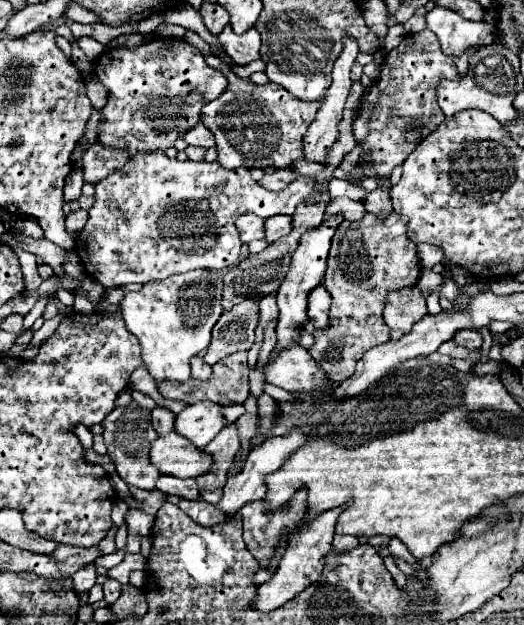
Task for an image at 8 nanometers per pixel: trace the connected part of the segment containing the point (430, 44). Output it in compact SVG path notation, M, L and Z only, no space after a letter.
M424 29L414 35L406 35L396 49L386 53L380 65L380 77L368 85L362 95L356 117L352 119L352 131L356 143L362 147L362 163L378 179L388 179L390 171L418 147L446 119L436 105L436 85L442 79L462 79L468 71L470 57L480 47L464 51L460 57L448 57L442 53L436 35Z

